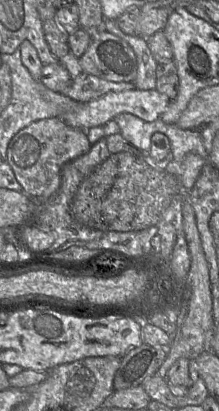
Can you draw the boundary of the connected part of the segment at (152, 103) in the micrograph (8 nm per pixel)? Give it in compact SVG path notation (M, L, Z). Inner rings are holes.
M126 90L121 92L108 92L104 96L87 102L77 104L72 110L64 113L59 118L68 126L80 130L88 130L93 127L104 125L113 120L117 115L130 113L145 122L154 122L166 111L170 99L157 90Z

